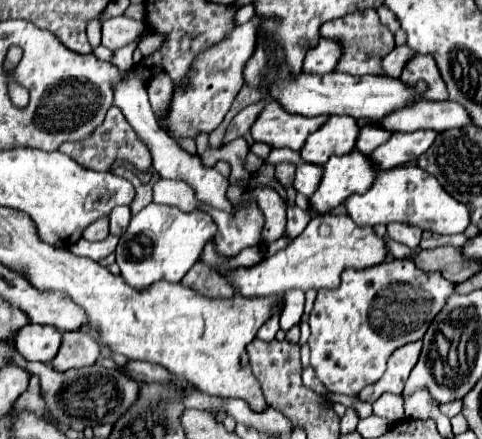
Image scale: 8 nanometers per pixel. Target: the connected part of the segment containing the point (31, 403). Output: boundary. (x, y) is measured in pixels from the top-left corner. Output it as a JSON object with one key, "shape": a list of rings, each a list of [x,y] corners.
{"shape":[[[32,376],[30,378],[30,386],[28,390],[16,400],[16,408],[22,408],[22,410],[44,410],[46,408],[46,402],[40,394],[40,382]]]}

